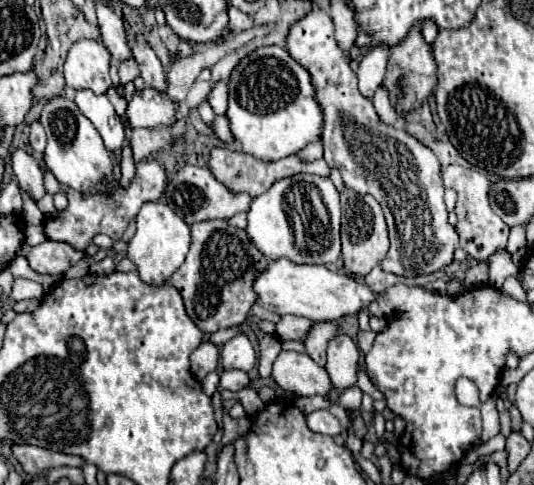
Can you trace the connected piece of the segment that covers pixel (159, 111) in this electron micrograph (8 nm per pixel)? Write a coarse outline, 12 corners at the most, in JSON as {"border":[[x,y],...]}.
{"border":[[143,88],[127,106],[133,128],[173,126],[177,104]]}

